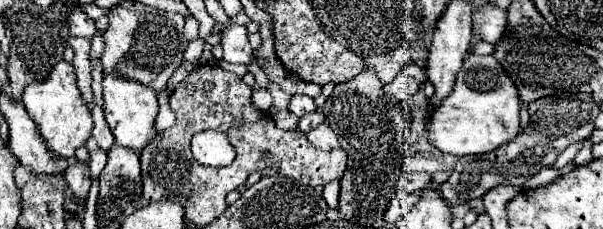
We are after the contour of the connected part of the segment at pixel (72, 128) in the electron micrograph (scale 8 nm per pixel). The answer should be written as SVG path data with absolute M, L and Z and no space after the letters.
M60 60L46 80L26 86L26 90L22 92L22 102L28 114L32 116L32 120L36 122L40 134L44 136L48 148L54 150L58 156L72 158L74 150L86 144L86 140L90 138L94 124L92 124L92 116L86 104L82 102L80 90L76 86L76 74L74 74L72 64Z

